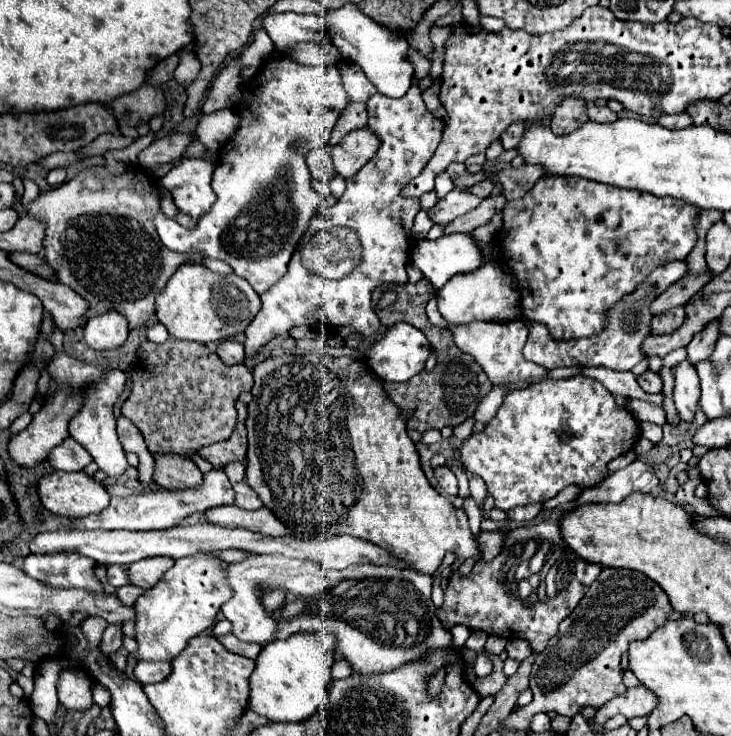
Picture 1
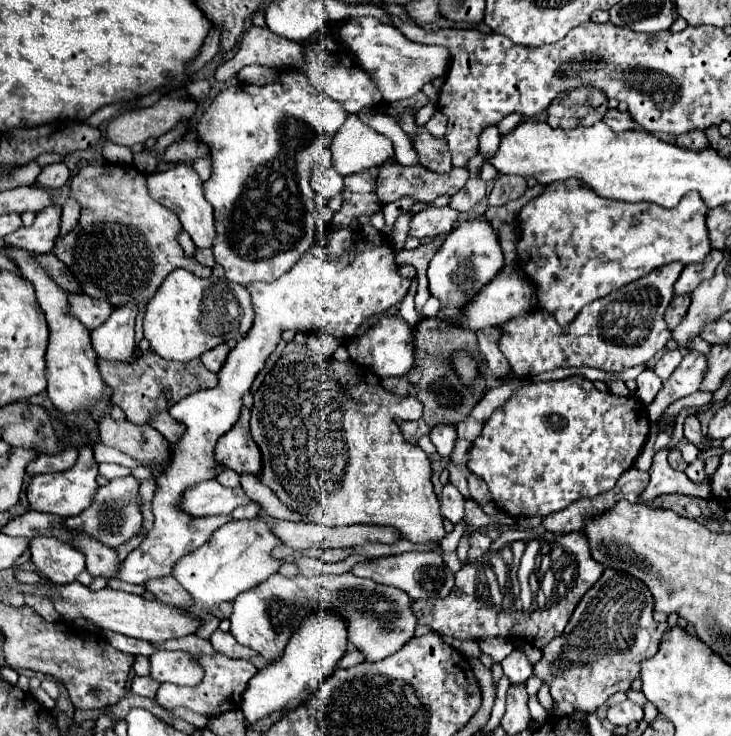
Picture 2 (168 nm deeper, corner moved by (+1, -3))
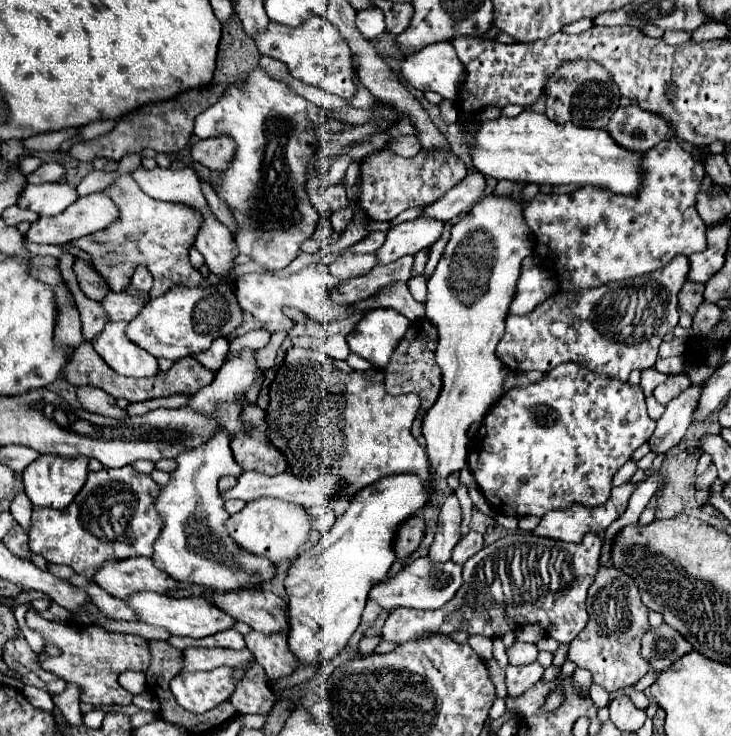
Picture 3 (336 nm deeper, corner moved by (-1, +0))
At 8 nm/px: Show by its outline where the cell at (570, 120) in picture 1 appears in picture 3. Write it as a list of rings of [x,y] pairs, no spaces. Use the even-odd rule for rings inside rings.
[[[565,61],[545,85],[545,103],[547,103],[547,117],[559,125],[573,123],[577,127],[589,129],[605,129],[613,111],[619,107],[619,87],[613,83],[611,75],[605,67],[593,61]]]

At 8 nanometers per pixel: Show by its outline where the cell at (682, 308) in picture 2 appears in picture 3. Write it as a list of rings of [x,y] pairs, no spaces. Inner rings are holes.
[[[685,281],[683,289],[679,291],[679,309],[693,315],[703,301],[703,289],[705,289],[705,285],[701,285],[701,283]]]

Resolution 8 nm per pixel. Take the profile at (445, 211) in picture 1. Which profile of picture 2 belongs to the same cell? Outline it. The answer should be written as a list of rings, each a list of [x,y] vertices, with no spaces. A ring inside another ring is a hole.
[[[429,206],[413,216],[409,236],[433,238],[437,234],[449,234],[453,230],[453,224],[457,218],[459,218],[459,212],[451,206],[443,206],[443,208]]]

